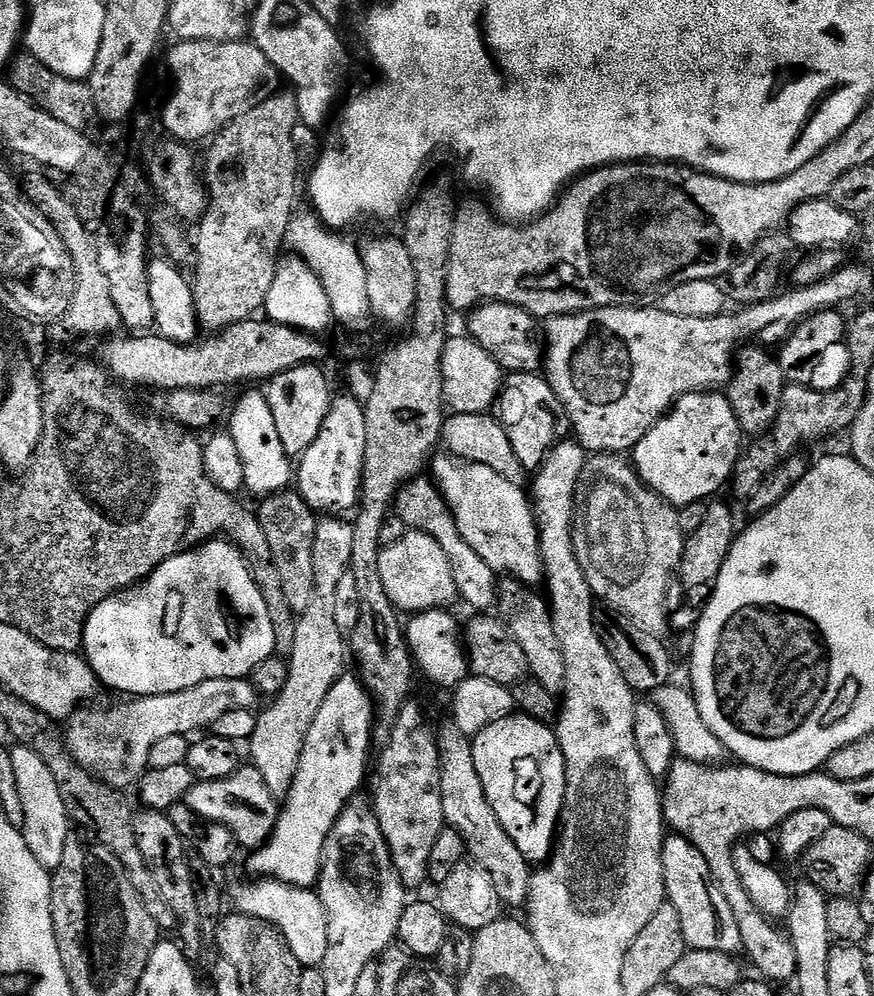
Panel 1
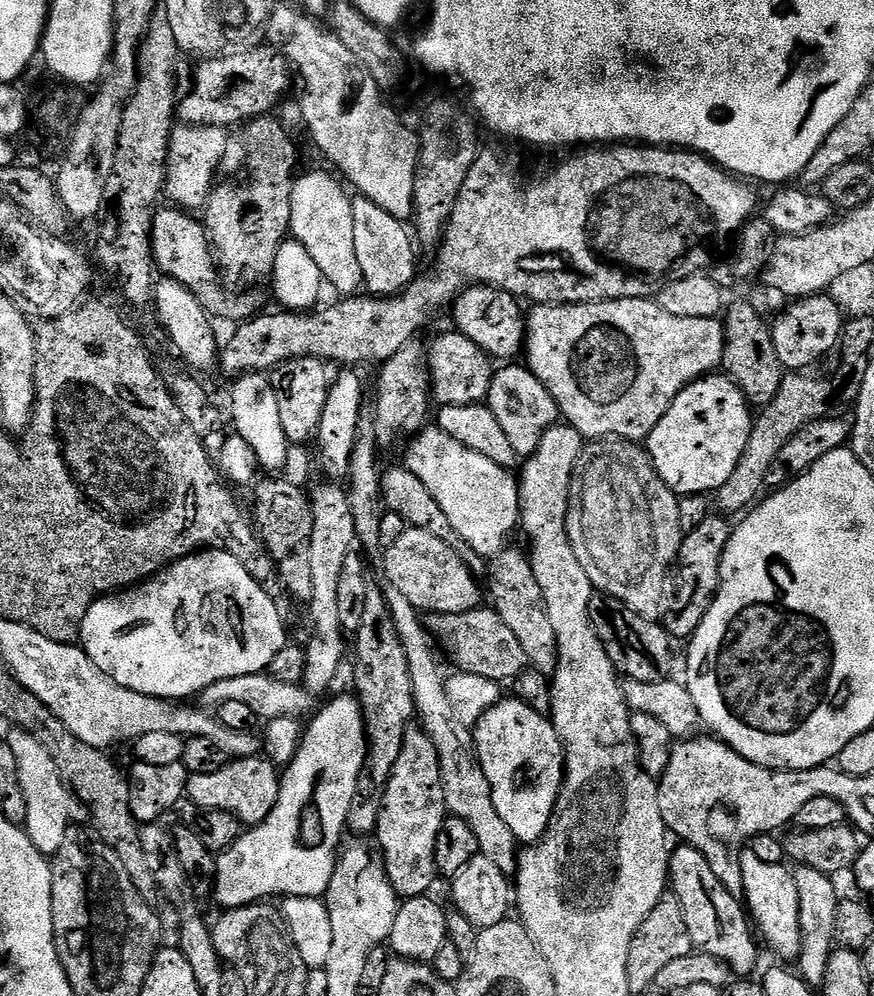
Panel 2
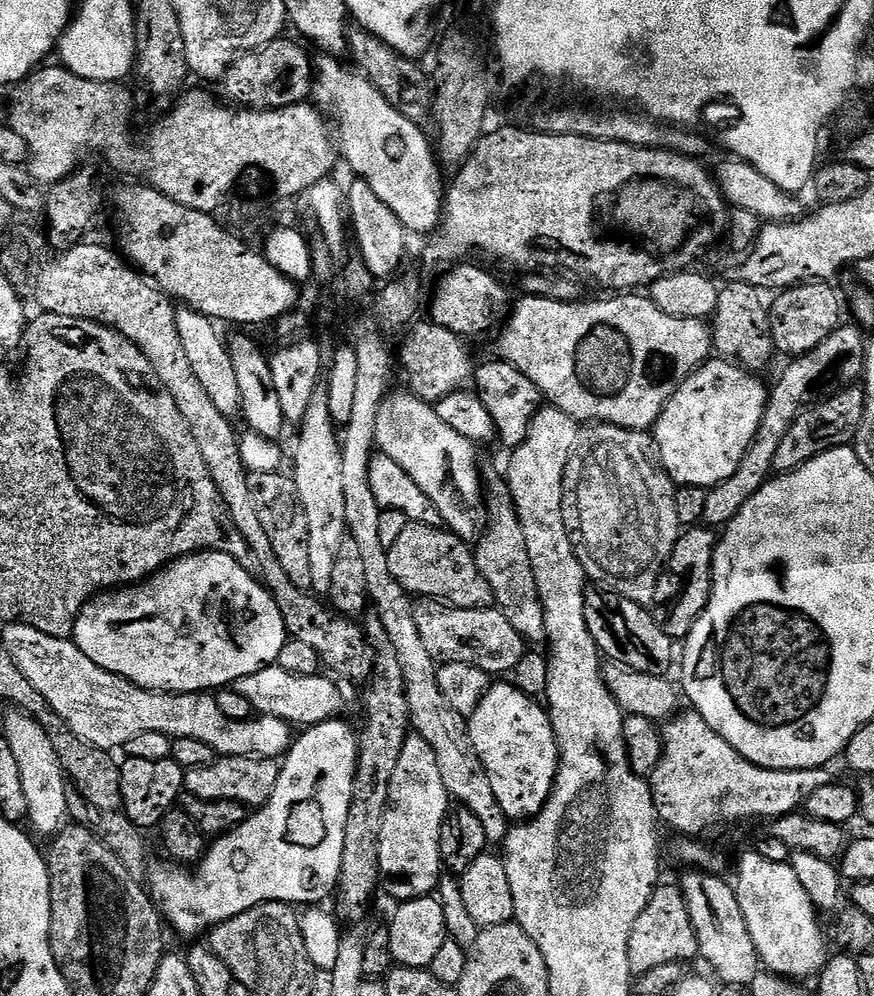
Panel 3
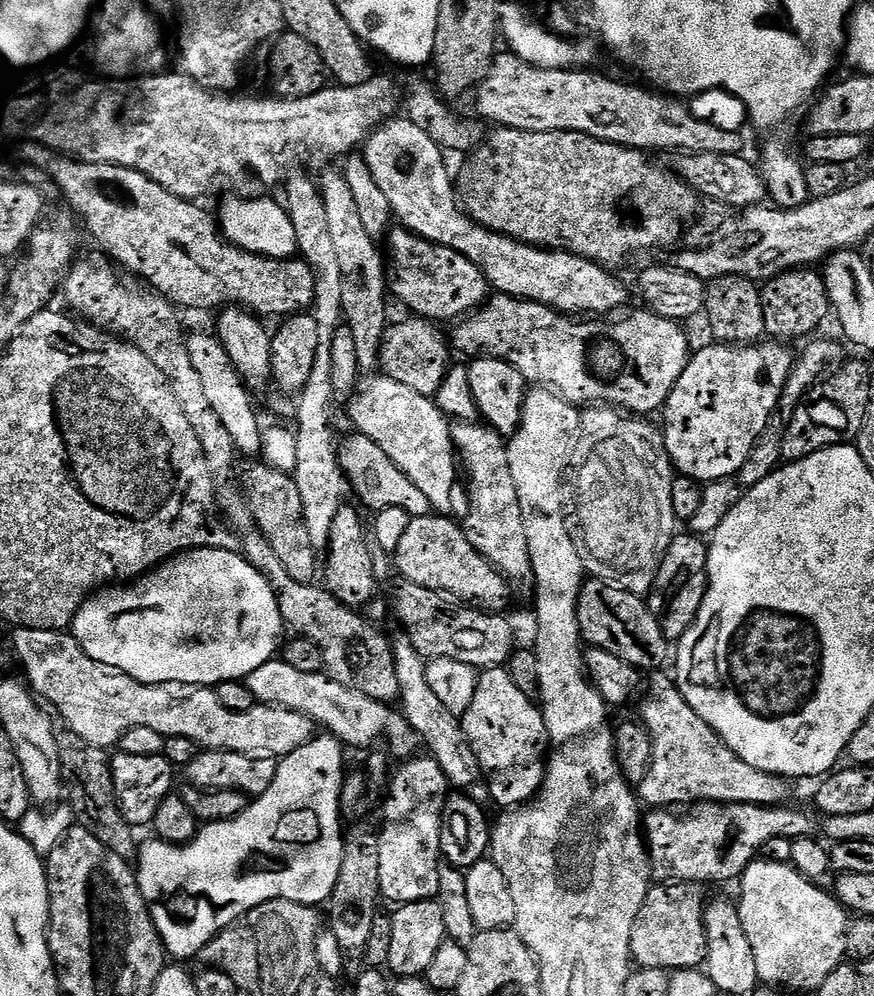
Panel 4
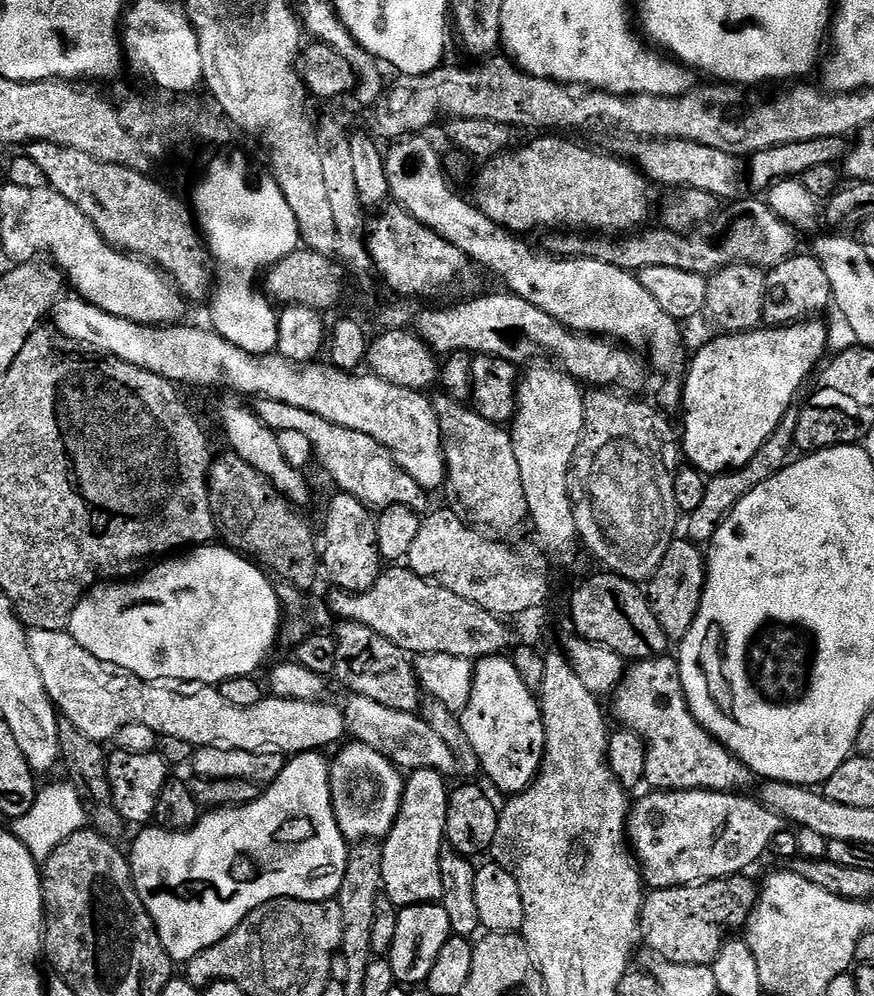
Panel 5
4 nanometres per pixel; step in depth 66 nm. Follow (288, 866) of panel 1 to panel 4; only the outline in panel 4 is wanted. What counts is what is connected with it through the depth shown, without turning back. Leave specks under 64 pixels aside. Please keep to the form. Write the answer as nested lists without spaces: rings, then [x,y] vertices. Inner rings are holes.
[[[331,734],[317,735],[309,744],[302,746],[298,750],[294,750],[289,756],[283,757],[283,759],[277,763],[276,777],[274,778],[274,782],[270,782],[270,790],[266,790],[261,796],[255,797],[255,799],[249,803],[248,808],[242,810],[242,814],[238,814],[234,819],[219,820],[213,824],[203,825],[203,827],[199,829],[195,839],[188,844],[168,844],[166,841],[159,838],[151,838],[152,840],[148,840],[145,844],[141,843],[139,845],[138,855],[134,861],[136,881],[140,887],[142,898],[148,904],[154,926],[162,938],[165,953],[167,953],[171,959],[172,956],[176,959],[173,961],[188,962],[184,960],[190,959],[191,956],[192,959],[199,957],[202,949],[204,949],[221,930],[232,927],[232,925],[235,924],[237,920],[241,920],[247,912],[254,910],[258,906],[262,906],[262,902],[289,900],[290,902],[298,902],[299,904],[320,906],[331,899],[342,865],[345,839],[345,833],[342,829],[340,830],[340,816],[342,817],[340,791],[346,779],[346,771],[344,772],[344,752],[346,753],[345,745],[341,744],[335,736]]]

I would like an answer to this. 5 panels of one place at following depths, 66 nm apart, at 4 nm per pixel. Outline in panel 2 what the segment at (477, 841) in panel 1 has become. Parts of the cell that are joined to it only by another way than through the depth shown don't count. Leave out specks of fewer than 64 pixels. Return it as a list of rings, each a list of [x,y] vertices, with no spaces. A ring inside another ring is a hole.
[[[391,586],[383,589],[390,614],[394,618],[394,626],[398,626],[398,638],[402,642],[402,650],[406,650],[406,662],[410,666],[410,686],[414,686],[415,719],[419,727],[434,742],[434,750],[438,750],[438,766],[444,791],[444,806],[451,815],[462,818],[470,830],[474,830],[474,838],[478,838],[480,855],[490,858],[498,870],[505,874],[515,873],[518,859],[518,842],[514,834],[510,834],[510,826],[502,822],[498,810],[494,810],[494,798],[490,794],[490,782],[486,782],[486,772],[482,770],[480,760],[476,756],[476,737],[473,729],[462,726],[458,713],[446,695],[446,672],[440,669],[436,661],[438,648],[427,627],[422,623],[421,613],[398,590]]]

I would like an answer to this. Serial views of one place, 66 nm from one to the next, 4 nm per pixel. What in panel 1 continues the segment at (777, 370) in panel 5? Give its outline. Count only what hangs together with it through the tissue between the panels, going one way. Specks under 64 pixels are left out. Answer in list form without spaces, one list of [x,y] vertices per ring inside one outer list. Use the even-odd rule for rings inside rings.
[[[720,390],[691,392],[676,401],[660,421],[631,449],[630,460],[644,482],[644,487],[662,497],[667,504],[683,506],[699,500],[707,501],[720,487],[732,479],[732,471],[742,451],[740,423],[730,406],[727,395]]]

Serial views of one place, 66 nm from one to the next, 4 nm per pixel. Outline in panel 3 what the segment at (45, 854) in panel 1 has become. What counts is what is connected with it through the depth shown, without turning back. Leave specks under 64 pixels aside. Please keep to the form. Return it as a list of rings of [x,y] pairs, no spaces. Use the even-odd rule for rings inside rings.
[[[12,710],[9,713],[4,720],[2,738],[10,746],[10,750],[14,750],[14,758],[18,761],[18,771],[22,773],[22,790],[26,793],[28,807],[27,823],[32,823],[42,835],[51,837],[65,827],[69,819],[70,785],[58,762],[54,742],[50,742],[46,730],[42,730],[39,722],[24,712]]]

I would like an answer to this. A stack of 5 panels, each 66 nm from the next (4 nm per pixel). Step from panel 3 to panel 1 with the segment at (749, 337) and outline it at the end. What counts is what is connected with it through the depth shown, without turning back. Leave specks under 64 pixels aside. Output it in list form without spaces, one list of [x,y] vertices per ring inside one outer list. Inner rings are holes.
[[[764,346],[741,347],[735,353],[732,379],[726,385],[726,395],[740,423],[740,431],[747,435],[749,432],[752,438],[767,433],[775,425],[786,387],[779,359],[768,352],[771,351]]]

